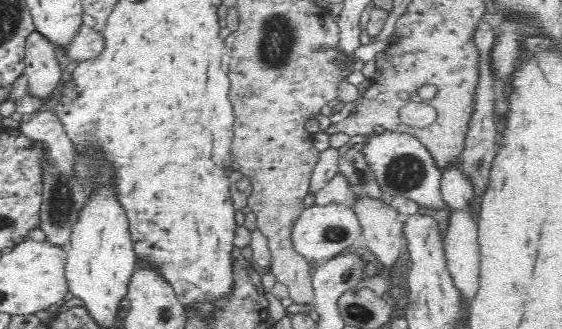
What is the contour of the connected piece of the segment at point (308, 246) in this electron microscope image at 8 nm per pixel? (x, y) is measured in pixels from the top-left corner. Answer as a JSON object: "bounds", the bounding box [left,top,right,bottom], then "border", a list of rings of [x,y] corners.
{"bounds":[291,202,362,262],"border":[[[330,202],[323,206],[312,205],[300,211],[293,226],[291,238],[295,251],[305,260],[326,262],[333,259],[347,245],[361,241],[362,226],[351,205]]]}

